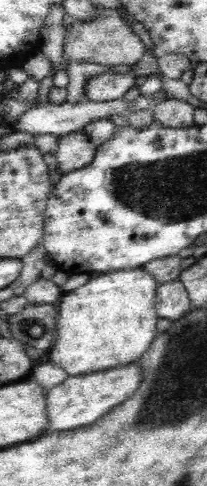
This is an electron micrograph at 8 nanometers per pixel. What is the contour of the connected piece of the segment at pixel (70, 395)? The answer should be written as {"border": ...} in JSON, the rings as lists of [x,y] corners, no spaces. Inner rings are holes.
{"border":[[[134,363],[88,375],[69,376],[45,393],[45,406],[48,406],[48,410],[45,410],[48,421],[46,428],[58,433],[96,422],[100,416],[104,416],[104,412],[108,412],[108,408],[114,408],[120,404],[120,400],[128,400],[128,392],[136,388],[136,380],[140,380],[140,376],[136,376]]]}

